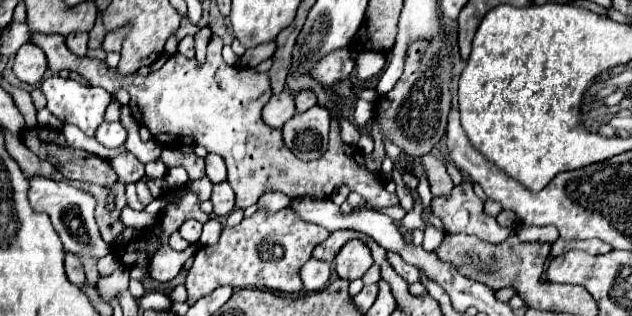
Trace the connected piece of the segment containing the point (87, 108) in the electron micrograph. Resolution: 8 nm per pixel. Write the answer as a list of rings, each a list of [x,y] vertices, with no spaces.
[[[49,76],[41,82],[41,90],[47,98],[47,108],[51,114],[55,114],[63,124],[75,124],[79,126],[87,136],[93,136],[97,126],[103,122],[103,112],[111,102],[111,94],[103,88],[95,86],[83,86],[71,78],[63,80],[61,76]]]

